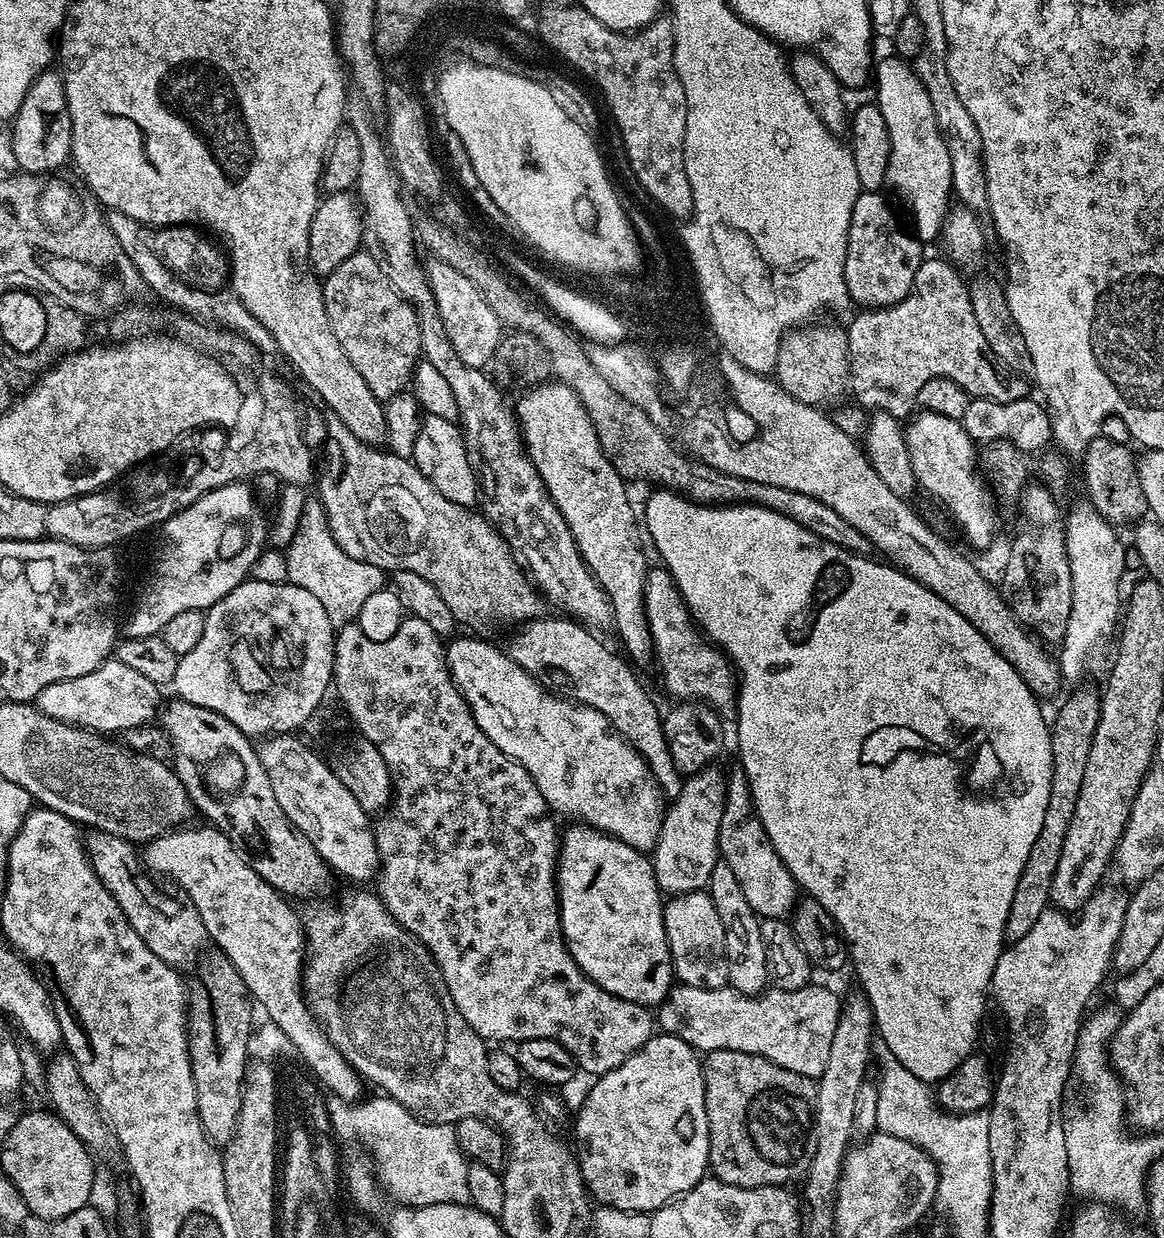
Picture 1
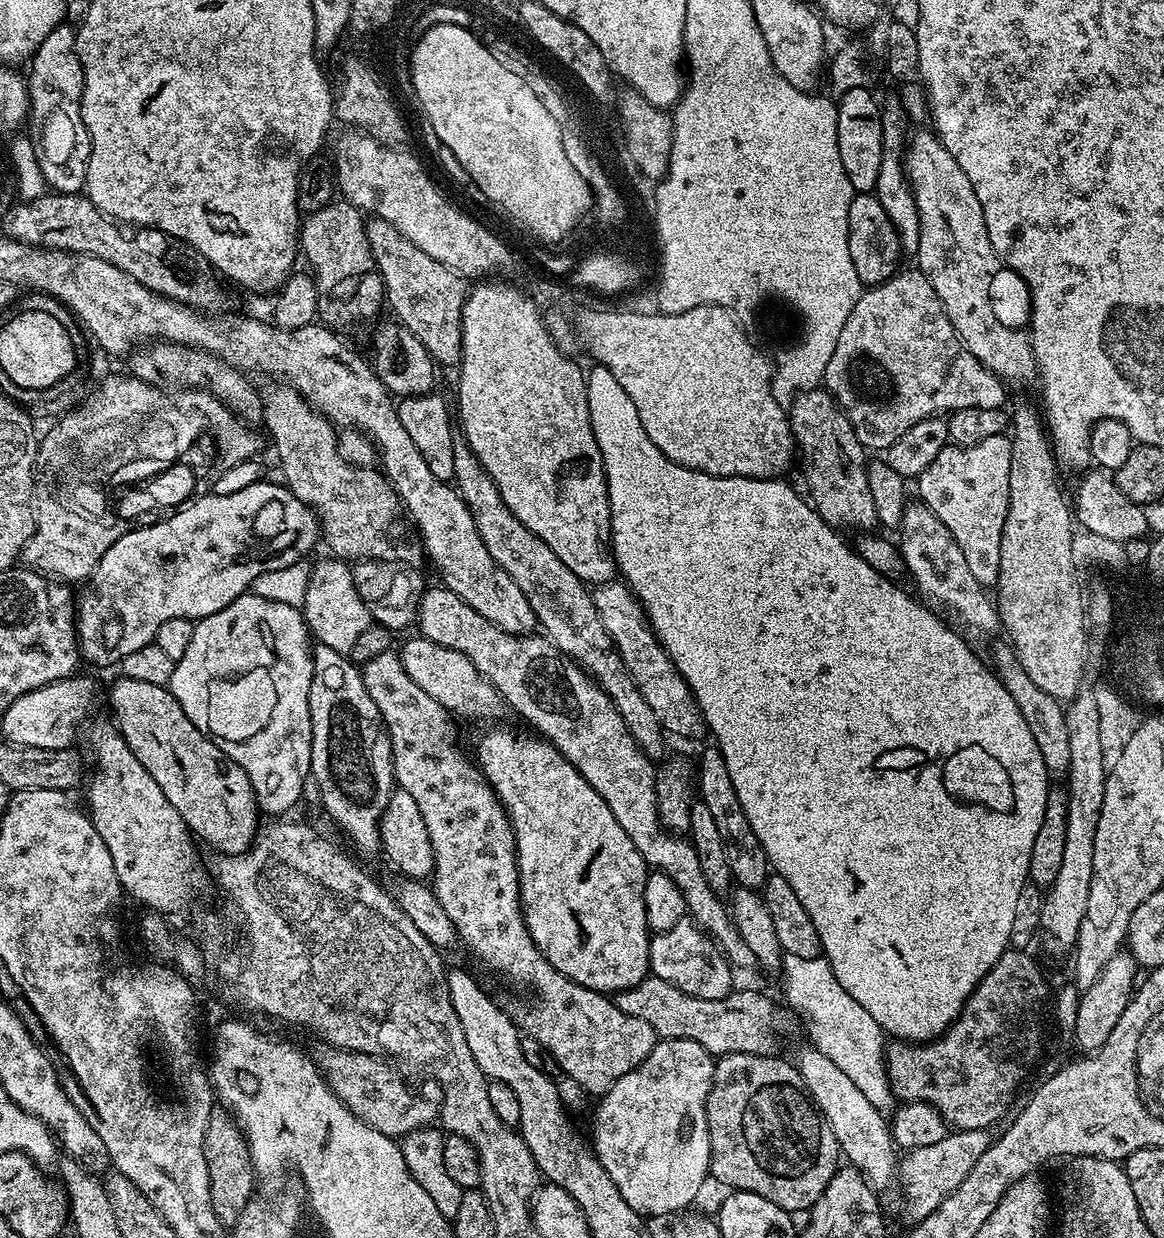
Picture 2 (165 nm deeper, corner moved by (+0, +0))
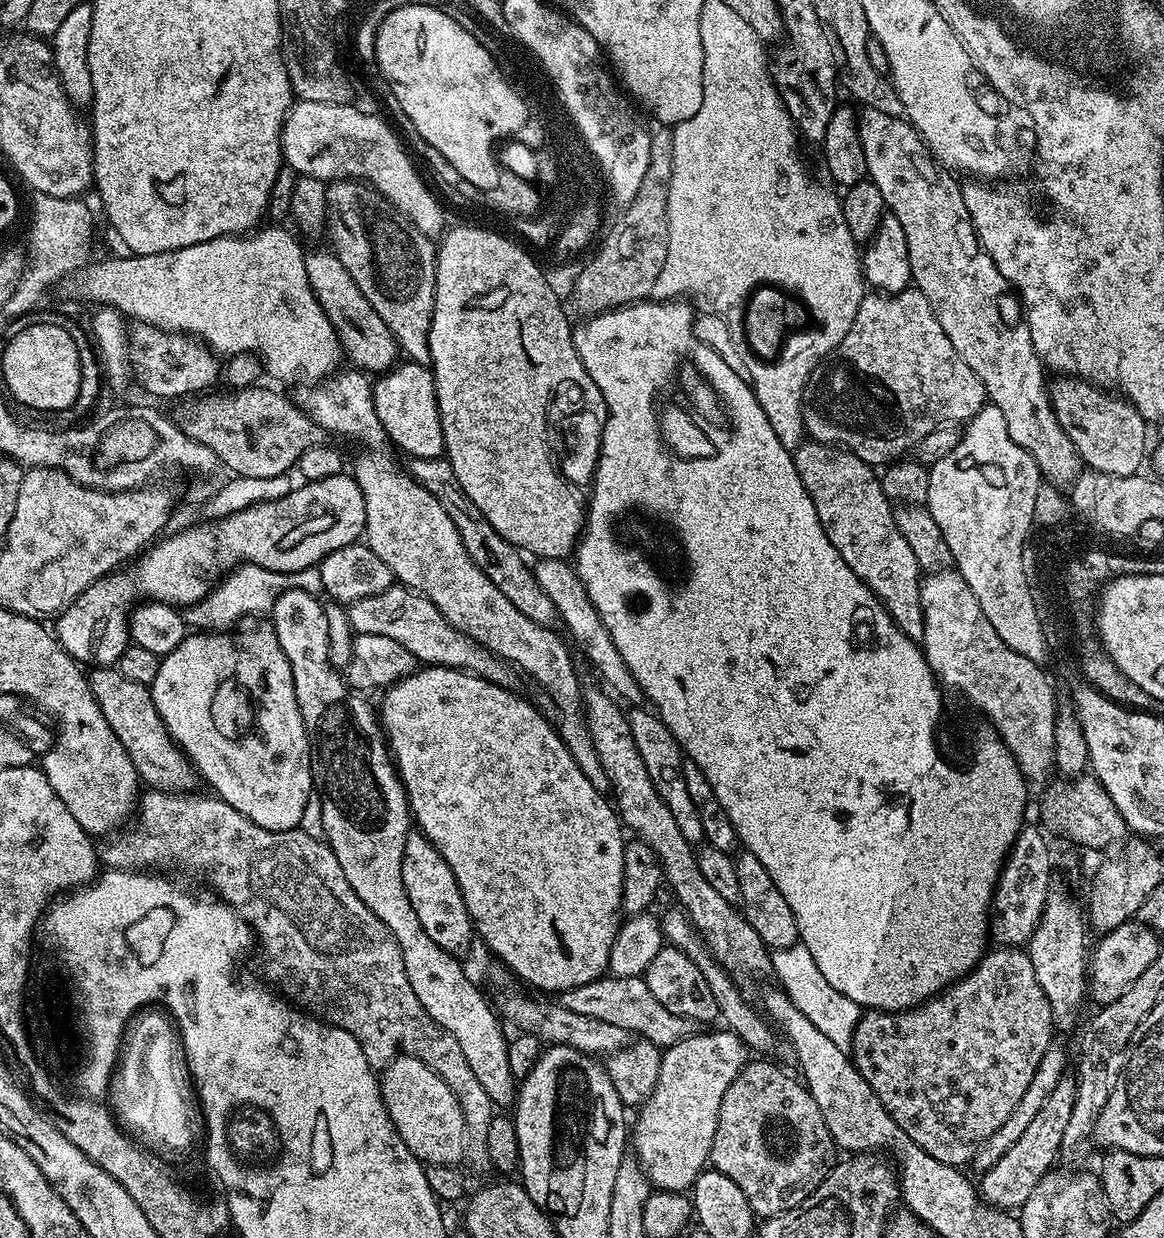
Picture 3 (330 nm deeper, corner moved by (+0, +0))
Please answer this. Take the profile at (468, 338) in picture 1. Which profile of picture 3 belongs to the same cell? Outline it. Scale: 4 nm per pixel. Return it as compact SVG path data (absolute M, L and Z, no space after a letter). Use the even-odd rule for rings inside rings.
M341 179L329 183L326 191L326 228L332 231L336 257L366 294L374 314L386 322L401 353L413 364L431 365L428 335L436 297L437 245L409 226L403 213L369 183Z

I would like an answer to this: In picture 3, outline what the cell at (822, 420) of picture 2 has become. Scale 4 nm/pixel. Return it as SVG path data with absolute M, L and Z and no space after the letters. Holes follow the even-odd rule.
M811 438L805 439L794 453L798 478L802 478L802 486L806 486L806 494L810 494L810 502L814 502L814 510L818 510L818 522L822 530L826 530L826 538L842 554L842 562L858 574L858 578L875 594L884 609L911 640L919 641L924 634L924 615L922 614L922 598L920 582L922 573L918 566L918 558L914 558L914 550L910 550L906 538L902 538L902 530L898 530L893 505L880 488L880 477L873 465L862 462L854 453L834 444L823 444Z

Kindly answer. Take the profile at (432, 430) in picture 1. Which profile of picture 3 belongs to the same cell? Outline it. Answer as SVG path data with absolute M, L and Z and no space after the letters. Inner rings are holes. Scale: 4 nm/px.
M411 362L397 363L395 368L383 373L373 383L372 397L374 410L378 410L378 422L382 422L389 441L401 453L404 451L405 457L444 456L440 403L436 397L436 380L432 377L431 367Z

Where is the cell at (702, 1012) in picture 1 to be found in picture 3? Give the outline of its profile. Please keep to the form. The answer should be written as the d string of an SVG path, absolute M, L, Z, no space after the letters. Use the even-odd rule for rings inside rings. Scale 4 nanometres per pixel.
M608 974L594 982L586 982L586 986L559 993L558 1004L574 1014L586 1014L586 1018L598 1018L598 1022L610 1022L610 1026L622 1026L622 1030L632 1033L633 1037L649 1040L661 1050L682 1042L694 1032L693 1021L670 1014L670 1010L650 994L650 986L646 986L643 976L622 978Z

